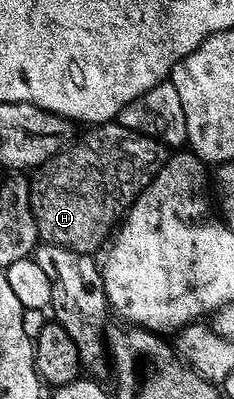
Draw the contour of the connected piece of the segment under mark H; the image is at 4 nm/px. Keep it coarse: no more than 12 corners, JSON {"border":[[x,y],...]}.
{"border":[[98,125],[29,182],[38,238],[90,255],[171,156]]}

